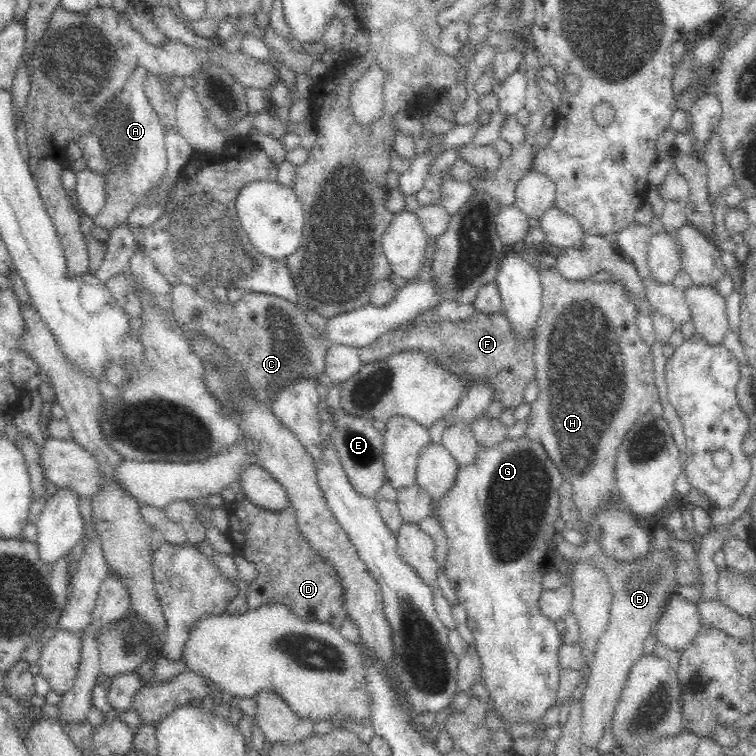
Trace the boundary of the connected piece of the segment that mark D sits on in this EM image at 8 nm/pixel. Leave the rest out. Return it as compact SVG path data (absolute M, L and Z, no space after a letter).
M239 497L228 506L227 517L227 538L232 540L237 553L254 563L258 571L247 592L248 610L266 604L284 605L304 622L325 622L340 629L347 618L344 587L337 580L332 564L304 539L296 521L296 509L290 502L282 510L269 511Z

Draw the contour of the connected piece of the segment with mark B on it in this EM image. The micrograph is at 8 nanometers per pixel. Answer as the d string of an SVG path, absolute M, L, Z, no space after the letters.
M560 532L553 538L556 554L562 555L568 561L590 563L602 570L613 590L610 622L608 622L608 628L604 630L604 634L600 636L587 685L580 700L582 705L580 742L586 748L596 751L596 746L600 744L606 728L611 726L613 712L618 704L628 673L632 665L644 655L645 639L652 634L655 622L661 617L660 613L667 605L667 600L679 586L676 582L678 567L672 559L669 546L665 550L653 547L644 559L638 561L618 563L618 561L606 557L594 541L590 541L583 547L577 547L566 541L562 535L563 532Z

